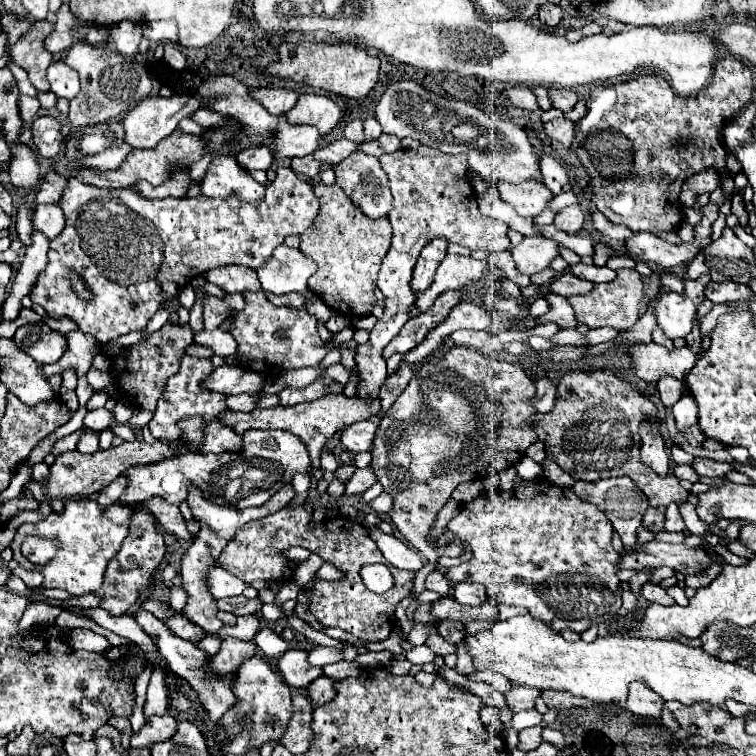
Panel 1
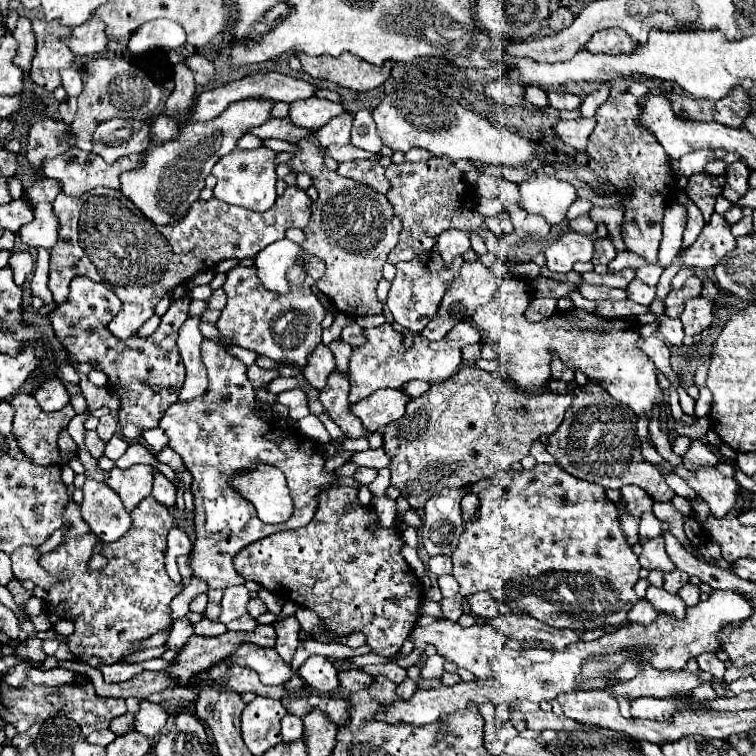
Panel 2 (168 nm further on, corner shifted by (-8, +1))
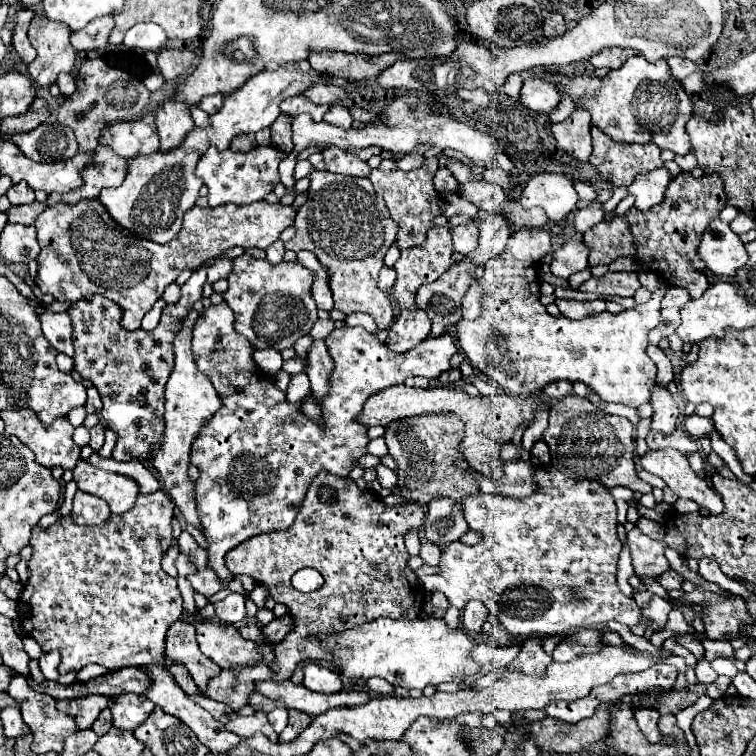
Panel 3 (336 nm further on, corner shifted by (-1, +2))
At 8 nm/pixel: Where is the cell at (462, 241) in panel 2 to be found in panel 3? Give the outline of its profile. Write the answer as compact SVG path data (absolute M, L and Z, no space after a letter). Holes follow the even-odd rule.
M473 219L469 225L459 225L455 229L451 229L451 237L453 237L453 249L461 255L473 251L477 247L477 219Z

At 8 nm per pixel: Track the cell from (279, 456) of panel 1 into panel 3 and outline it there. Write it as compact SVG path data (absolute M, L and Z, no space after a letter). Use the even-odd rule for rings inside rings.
M83 459L77 461L77 467L73 469L73 479L81 491L105 499L111 507L111 513L115 515L129 511L135 505L135 497L139 493L139 485L131 477L101 471Z

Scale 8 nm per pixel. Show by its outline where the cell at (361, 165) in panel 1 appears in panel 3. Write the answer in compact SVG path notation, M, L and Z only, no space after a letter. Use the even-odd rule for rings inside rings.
M335 147L325 149L323 159L325 159L327 171L331 173L341 173L341 175L351 175L351 177L369 177L371 173L371 167L365 161Z

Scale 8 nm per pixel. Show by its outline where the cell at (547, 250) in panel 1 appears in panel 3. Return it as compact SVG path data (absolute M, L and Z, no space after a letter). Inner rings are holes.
M567 241L551 253L549 269L555 277L567 279L571 273L587 267L587 255L589 249L581 241Z

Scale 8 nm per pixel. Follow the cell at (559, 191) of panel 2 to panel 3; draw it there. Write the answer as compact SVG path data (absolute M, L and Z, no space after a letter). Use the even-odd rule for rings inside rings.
M539 173L533 175L527 185L523 187L523 193L519 197L519 203L523 209L541 207L551 223L559 223L565 219L571 211L577 209L577 191L573 189L571 179L565 175L553 175L553 173Z

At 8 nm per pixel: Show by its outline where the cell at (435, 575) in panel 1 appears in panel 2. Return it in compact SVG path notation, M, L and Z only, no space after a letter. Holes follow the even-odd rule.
M432 556L428 560L428 568L434 576L442 576L442 574L450 574L452 572L452 562L450 556Z

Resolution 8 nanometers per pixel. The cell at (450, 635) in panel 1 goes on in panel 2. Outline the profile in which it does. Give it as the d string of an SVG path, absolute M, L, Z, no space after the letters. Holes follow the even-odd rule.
M538 464L534 470L522 470L522 472L506 472L502 474L502 478L498 482L492 482L486 490L478 492L478 500L480 500L480 506L478 506L478 520L470 522L464 526L464 532L460 536L460 542L456 546L456 550L452 552L452 564L454 564L454 570L452 570L452 576L458 580L460 584L460 590L458 590L458 596L454 598L443 598L440 600L440 610L442 610L442 616L456 622L462 614L462 602L480 592L480 590L486 590L492 594L492 598L496 598L498 604L504 604L508 606L514 614L528 614L540 622L546 622L554 628L572 628L572 630L596 630L596 628L604 628L604 626L620 626L626 622L626 616L628 612L632 610L632 606L640 600L634 592L634 582L638 580L638 572L640 572L640 564L638 564L638 556L632 552L630 544L626 542L626 536L620 528L620 514L616 512L612 500L606 496L606 490L598 484L592 484L592 482L586 482L586 480L580 480L580 478L574 478L572 474L564 472L560 466L556 464Z

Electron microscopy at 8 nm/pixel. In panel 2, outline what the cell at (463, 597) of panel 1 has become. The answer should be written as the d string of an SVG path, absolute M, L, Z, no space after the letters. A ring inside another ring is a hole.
M478 592L476 596L472 594L472 598L468 598L468 604L470 604L470 612L478 618L496 618L498 616L498 604L488 592Z

